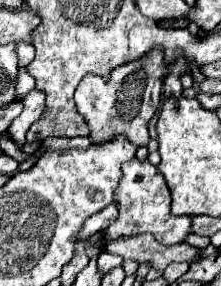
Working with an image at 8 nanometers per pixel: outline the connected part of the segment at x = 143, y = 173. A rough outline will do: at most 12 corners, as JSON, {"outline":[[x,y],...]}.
{"outline":[[150,161],[122,165],[118,219],[102,241],[152,233],[162,245],[190,235],[170,213],[170,187]]}

